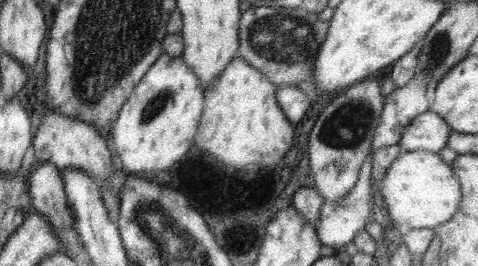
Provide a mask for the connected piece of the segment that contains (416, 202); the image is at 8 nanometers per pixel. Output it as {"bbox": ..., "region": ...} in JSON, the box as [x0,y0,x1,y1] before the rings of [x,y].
{"bbox":[379,150,462,230],"region":[[[426,150],[400,153],[389,164],[379,182],[379,188],[387,204],[389,216],[395,227],[401,230],[434,229],[448,222],[457,211],[462,196],[460,181],[449,163],[444,162],[438,153]]]}

